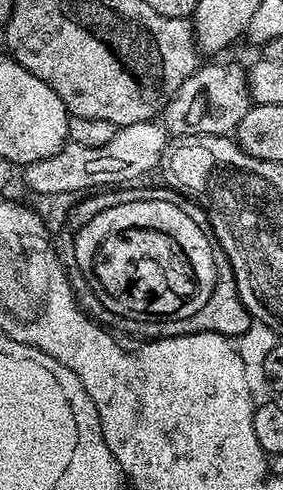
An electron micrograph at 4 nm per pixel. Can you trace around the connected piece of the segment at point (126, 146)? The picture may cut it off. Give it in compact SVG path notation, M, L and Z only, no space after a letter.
M152 121L125 125L118 128L109 145L77 145L68 142L53 157L26 164L21 171L21 183L28 187L31 195L39 193L87 193L92 189L107 189L112 185L131 185L142 175L154 172L159 158L169 142L169 132L162 122Z

